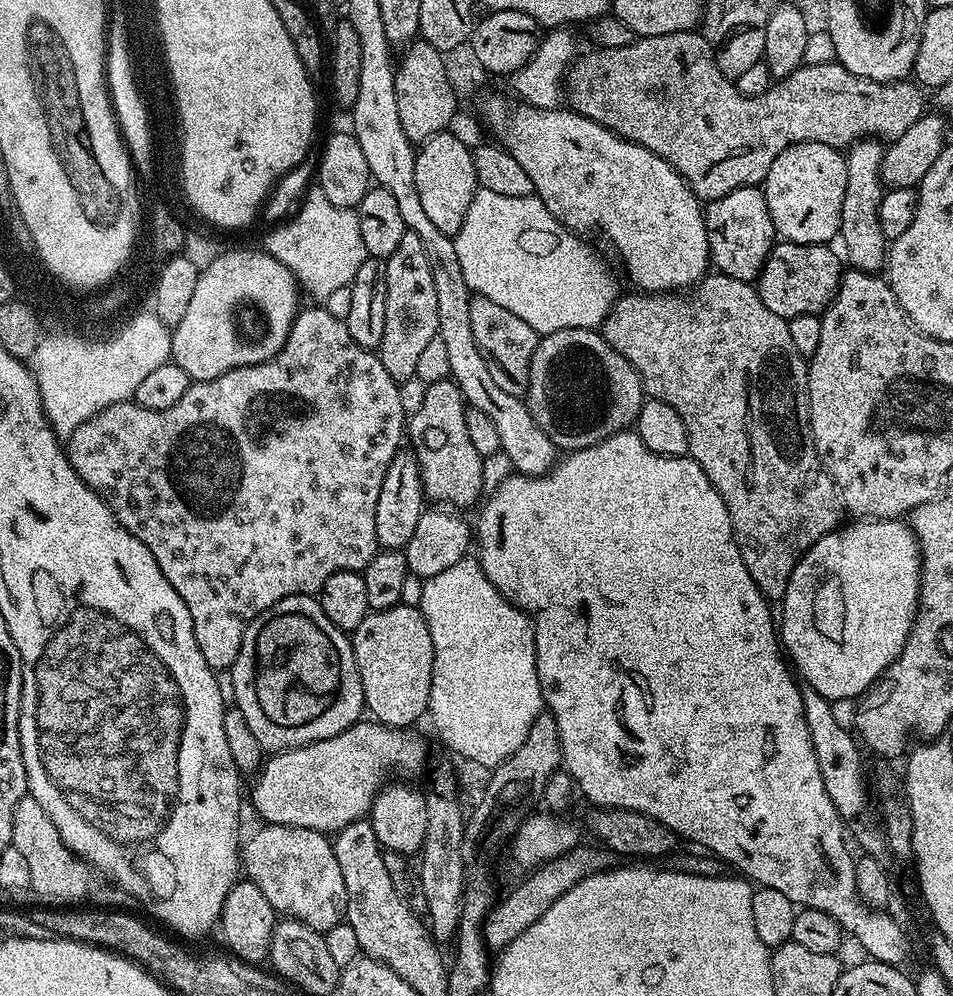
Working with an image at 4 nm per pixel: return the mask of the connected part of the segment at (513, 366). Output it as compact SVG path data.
M473 295L470 302L470 330L474 334L474 342L478 342L478 350L490 366L494 382L498 382L506 394L523 397L528 391L530 358L534 358L541 333L522 322L518 314L510 314L507 304L490 302L490 298L478 295Z

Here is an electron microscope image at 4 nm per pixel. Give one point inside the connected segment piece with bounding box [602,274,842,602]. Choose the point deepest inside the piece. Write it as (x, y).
(726, 362)

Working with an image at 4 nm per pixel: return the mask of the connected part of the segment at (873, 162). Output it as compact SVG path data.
M875 138L857 140L846 152L846 194L842 194L842 218L839 243L844 243L848 260L857 272L879 273L886 264L886 241L882 222L878 222L878 206L882 202L886 185L880 178L880 167L885 145Z

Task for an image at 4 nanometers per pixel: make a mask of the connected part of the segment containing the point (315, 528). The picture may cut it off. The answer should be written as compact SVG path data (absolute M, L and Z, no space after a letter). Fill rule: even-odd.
M305 307L297 311L288 340L274 358L254 366L235 368L213 380L189 383L186 394L182 394L182 398L178 398L178 402L167 410L146 410L146 406L135 402L106 406L101 412L96 412L94 418L82 422L82 426L78 426L78 430L74 430L74 434L66 440L68 460L73 470L80 475L82 482L86 482L86 486L90 486L107 502L117 522L126 526L126 530L130 530L130 534L134 534L134 538L138 538L138 542L142 542L142 546L154 554L162 574L166 574L166 582L170 582L170 586L178 590L182 602L186 602L198 650L202 650L202 658L206 658L213 670L231 669L232 663L238 658L249 622L274 606L274 602L287 596L319 593L330 574L363 573L370 558L374 558L378 551L374 530L378 494L382 494L386 470L401 447L400 439L403 441L406 436L406 411L404 400L400 397L401 385L390 378L390 374L386 374L386 366L382 366L375 351L358 346L354 338L350 338L350 330L341 317L339 320L334 313L327 312L324 309L327 307L312 307L316 308Z

